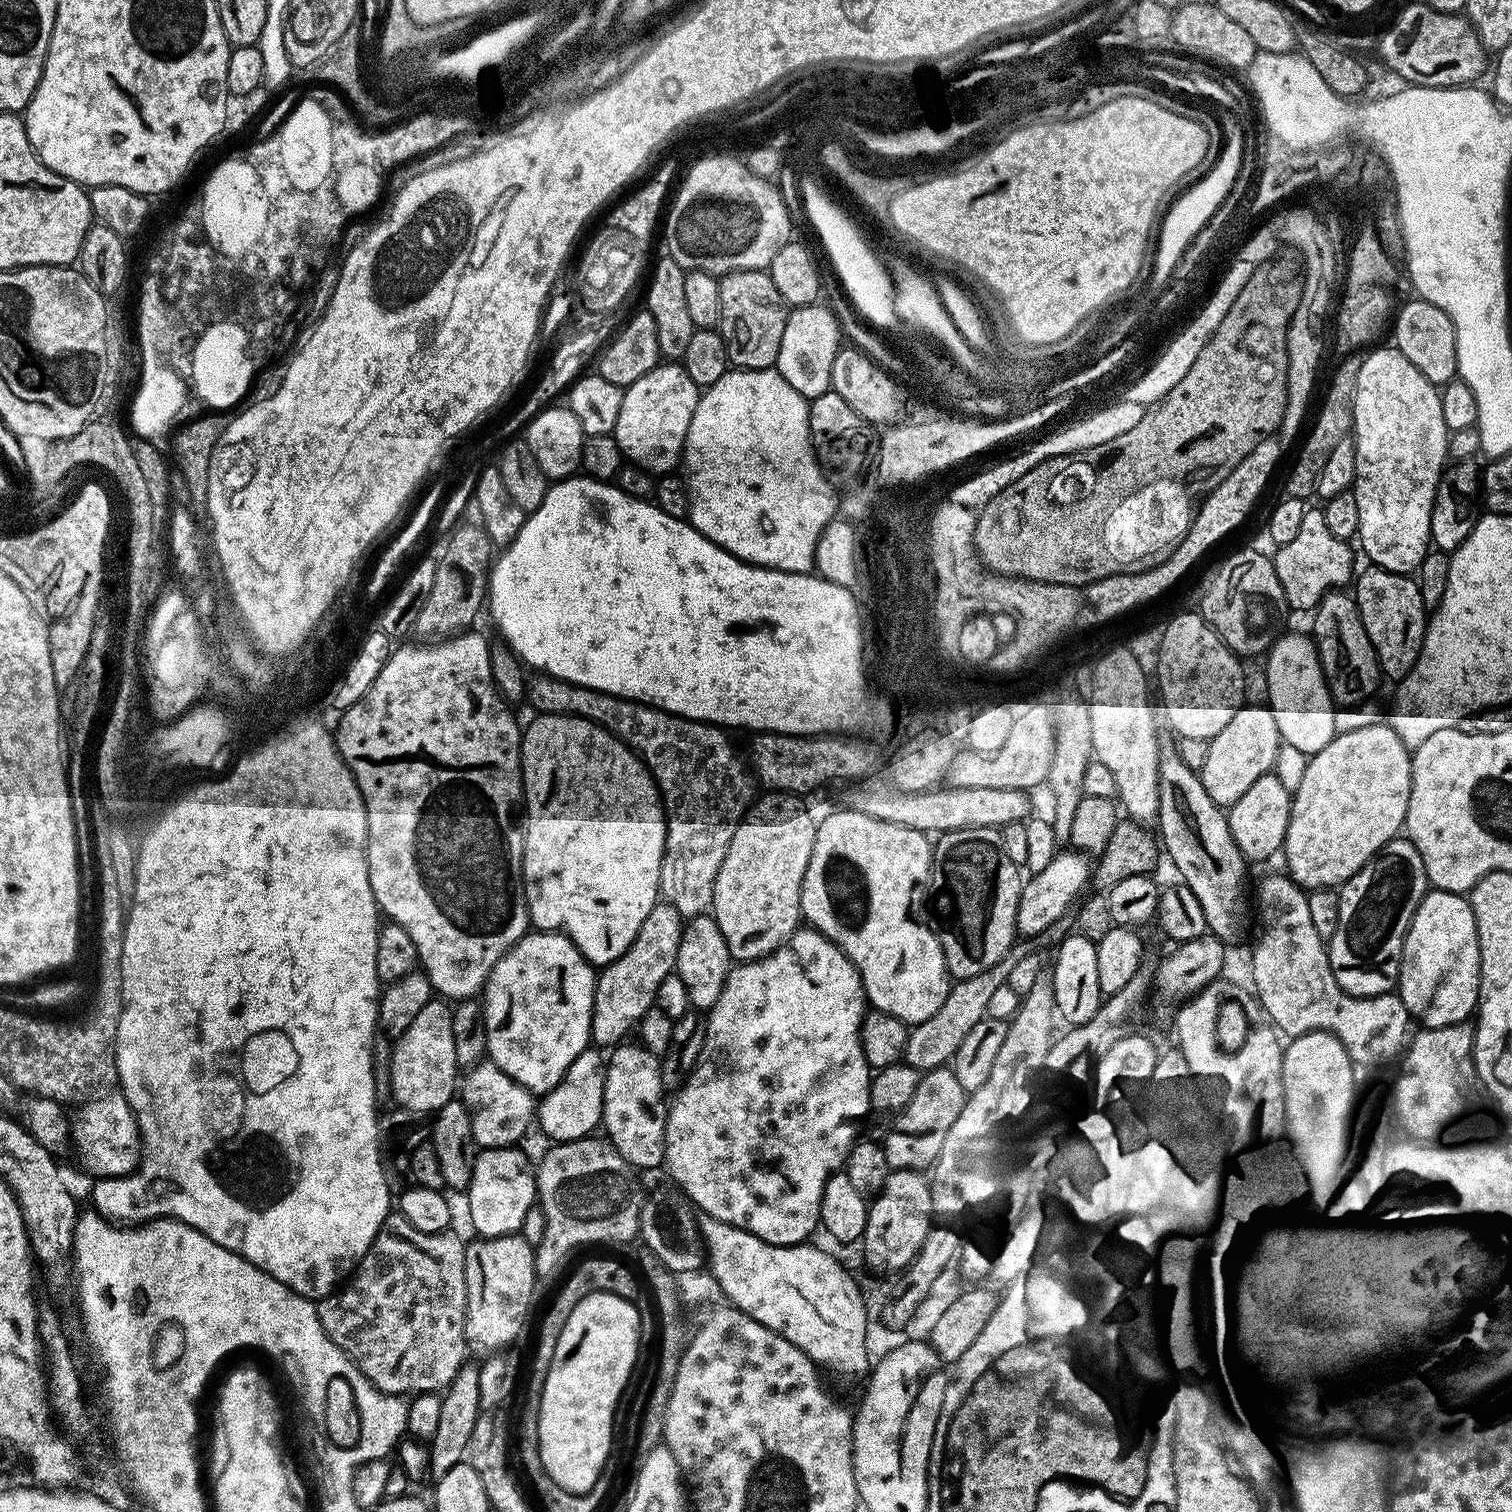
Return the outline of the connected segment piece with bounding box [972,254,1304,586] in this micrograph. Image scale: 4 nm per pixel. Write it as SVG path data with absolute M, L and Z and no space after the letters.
M1281 254L1275 259L1278 262L1278 266L1274 266L1274 270L1278 268L1278 276L1270 276L1270 280L1262 280L1262 278L1254 278L1250 276L1250 282L1246 282L1246 286L1243 286L1243 291L1239 299L1236 300L1235 307L1230 309L1230 314L1227 315L1223 321L1223 327L1220 328L1220 332L1212 339L1212 344L1208 344L1207 348L1204 348L1202 354L1200 354L1200 360L1196 360L1196 368L1192 368L1192 372L1188 372L1188 380L1184 380L1184 384L1180 384L1180 388L1176 388L1176 392L1172 392L1172 396L1168 396L1168 400L1164 400L1164 404L1160 404L1160 408L1156 408L1156 412L1151 412L1149 416L1143 416L1144 424L1140 424L1140 428L1131 428L1126 431L1126 434L1122 434L1118 438L1114 438L1113 441L1109 442L1108 445L1094 446L1093 449L1087 449L1085 452L1076 452L1070 456L1052 457L1048 461L1042 462L1036 466L1029 473L1023 474L1022 477L1018 478L1017 481L1010 482L1008 486L1000 493L998 493L987 505L979 509L976 518L976 533L973 534L973 543L976 548L976 555L979 556L981 563L989 571L995 572L1000 576L1016 577L1022 580L1033 580L1038 583L1058 583L1058 584L1070 584L1075 586L1087 586L1094 583L1098 579L1106 579L1110 575L1120 574L1118 566L1132 560L1132 558L1138 558L1138 572L1146 571L1147 568L1158 567L1160 563L1164 561L1168 551L1172 549L1174 544L1174 538L1180 540L1184 529L1188 522L1188 515L1192 513L1193 503L1197 499L1197 495L1206 491L1207 488L1212 487L1217 481L1220 481L1223 477L1230 475L1230 470L1233 465L1240 461L1240 456L1244 456L1244 452L1248 452L1248 448L1252 448L1252 444L1256 444L1256 440L1260 440L1260 436L1264 436L1269 430L1274 428L1282 428L1284 422L1284 410L1285 404L1288 401L1288 354L1286 348L1286 336L1288 334L1288 323L1292 321L1292 315L1294 310L1298 310L1298 302L1302 298L1304 293L1304 273L1302 271L1301 263L1294 259L1291 255Z

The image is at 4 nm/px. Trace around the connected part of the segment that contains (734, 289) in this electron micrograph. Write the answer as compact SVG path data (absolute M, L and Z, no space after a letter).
M742 269L719 277L722 314L718 331L724 340L728 363L736 370L762 370L775 365L778 346L782 346L782 330L790 308L774 286L767 271Z

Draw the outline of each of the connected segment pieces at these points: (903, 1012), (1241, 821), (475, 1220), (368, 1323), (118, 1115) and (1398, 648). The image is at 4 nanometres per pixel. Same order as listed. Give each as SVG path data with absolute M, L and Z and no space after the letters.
M832 812L816 826L814 850L800 887L803 919L830 942L834 942L858 970L867 1003L875 1011L894 1014L904 1024L926 1022L938 1013L950 987L942 946L923 919L916 920L912 907L932 873L932 844L925 833L882 822L861 812Z
M1275 774L1258 778L1258 782L1254 782L1254 786L1250 786L1250 790L1246 790L1246 794L1227 809L1230 834L1246 861L1268 860L1283 849L1291 809L1292 793L1278 782Z
M520 1146L485 1148L477 1155L472 1181L466 1190L468 1220L477 1237L511 1236L519 1233L522 1218L526 1218L526 1210L537 1203L537 1165L522 1149Z
M389 1214L370 1250L366 1250L343 1287L316 1304L322 1330L326 1330L330 1342L346 1353L356 1369L385 1396L439 1393L465 1364L464 1352L469 1351L469 1346L464 1337L464 1312L468 1308L464 1245L465 1241L459 1240L452 1230L426 1234L414 1230L404 1216Z
M112 1092L88 1101L73 1121L74 1148L77 1148L83 1168L97 1179L129 1176L143 1164L144 1140L140 1124L123 1093Z
M1368 566L1359 576L1360 573L1354 580L1354 599L1360 611L1362 626L1366 626L1366 634L1376 651L1381 673L1387 679L1389 676L1392 682L1399 682L1416 665L1420 647L1424 645L1426 609L1419 583L1411 575L1375 566Z

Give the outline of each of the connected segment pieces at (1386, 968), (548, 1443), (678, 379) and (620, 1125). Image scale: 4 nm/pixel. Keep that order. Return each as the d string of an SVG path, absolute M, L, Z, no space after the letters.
M1406 838L1392 840L1342 887L1338 930L1327 941L1334 978L1351 996L1387 996L1400 979L1404 939L1420 899L1430 885L1418 850Z
M590 1294L566 1318L544 1383L538 1443L538 1462L562 1491L590 1490L609 1467L616 1407L636 1371L640 1340L640 1308L614 1294Z
M661 362L651 368L638 382L624 389L622 410L614 433L631 463L653 474L668 474L681 467L686 452L688 431L694 418L701 389L690 378L684 367L676 362Z
M636 1042L611 1049L602 1124L608 1127L612 1143L638 1170L656 1168L670 1156L670 1100L664 1097L664 1091L661 1057Z

